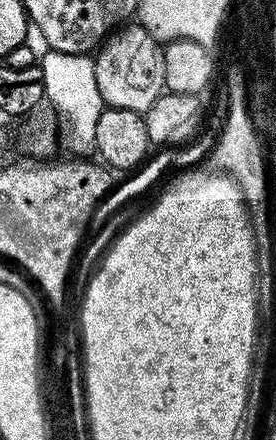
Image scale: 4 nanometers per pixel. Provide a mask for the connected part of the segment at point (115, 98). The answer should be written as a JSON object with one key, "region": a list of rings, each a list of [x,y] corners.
{"region":[[[129,23],[109,35],[94,56],[95,89],[107,107],[145,113],[166,90],[164,46],[140,23]]]}

